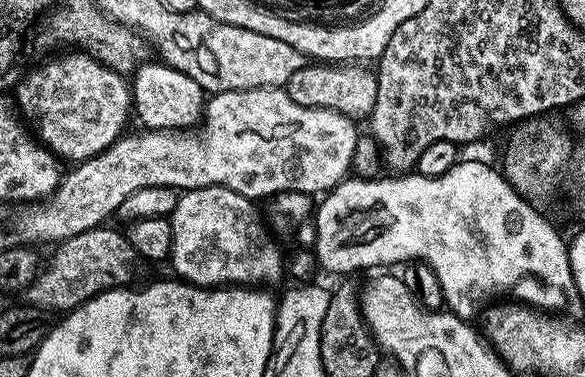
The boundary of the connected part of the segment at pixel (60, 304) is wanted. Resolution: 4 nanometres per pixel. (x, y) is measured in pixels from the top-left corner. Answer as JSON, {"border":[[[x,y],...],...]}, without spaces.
{"border":[[[100,227],[81,231],[54,246],[51,262],[42,266],[34,283],[26,289],[25,297],[40,311],[63,309],[70,311],[110,289],[121,289],[132,284],[139,273],[141,258],[127,241],[126,232]]]}

